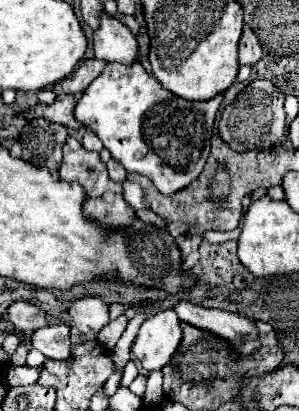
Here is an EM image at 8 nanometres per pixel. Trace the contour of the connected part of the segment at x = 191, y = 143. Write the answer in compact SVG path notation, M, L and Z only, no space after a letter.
M110 62L86 90L74 116L98 134L126 172L150 178L162 194L174 194L200 176L210 156L210 138L222 96L208 102L182 100L166 92L140 62L130 66Z

